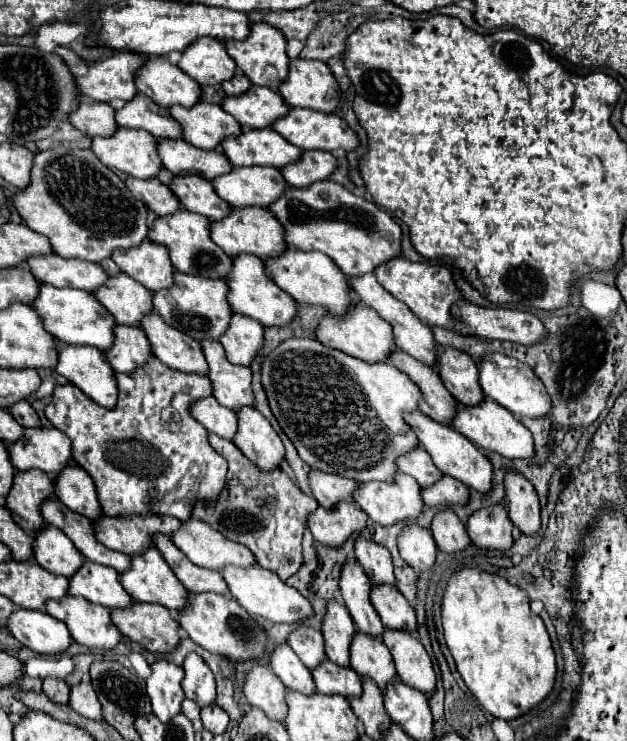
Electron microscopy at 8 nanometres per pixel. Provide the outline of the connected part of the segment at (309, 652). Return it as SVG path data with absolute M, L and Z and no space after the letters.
M300 625L288 637L288 643L310 671L314 671L316 667L322 665L322 661L326 661L324 637L322 637L322 633L318 629L312 629L308 625Z

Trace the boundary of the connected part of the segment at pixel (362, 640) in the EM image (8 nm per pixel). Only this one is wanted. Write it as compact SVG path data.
M360 631L350 647L350 663L362 679L372 679L382 691L386 691L386 687L398 679L394 659L386 645L380 639L362 635Z

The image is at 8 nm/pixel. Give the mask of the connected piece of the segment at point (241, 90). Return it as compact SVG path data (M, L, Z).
M238 69L238 75L234 75L234 79L222 83L222 89L226 91L228 97L238 97L244 95L248 89L252 87L252 83L246 79L246 75L242 75L242 71Z

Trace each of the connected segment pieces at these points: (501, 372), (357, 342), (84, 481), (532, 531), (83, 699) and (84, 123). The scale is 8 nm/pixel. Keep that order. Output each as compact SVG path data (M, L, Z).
M490 353L484 359L478 361L480 369L480 385L484 389L484 395L512 411L516 417L530 417L530 419L540 419L550 415L552 411L552 399L544 387L544 383L536 377L536 373L520 363L518 359L506 357L502 353Z
M362 303L354 311L350 311L350 319L334 319L332 315L322 317L316 327L316 335L318 335L318 341L324 343L326 347L344 351L346 355L358 357L366 363L386 363L390 355L396 351L392 325L384 321L372 307Z
M70 465L68 471L56 477L56 483L58 483L58 501L62 501L68 509L92 521L98 521L104 515L94 481L82 467Z
M508 473L504 479L506 485L506 507L510 513L512 507L512 523L528 537L538 535L540 531L540 503L536 489L520 475Z
M80 683L76 687L72 687L70 693L70 707L80 713L86 719L94 719L94 721L104 721L102 715L102 703L98 701L94 689L90 683Z
M82 101L80 109L74 111L74 115L70 115L70 123L88 137L114 135L118 129L116 109L110 107L108 103Z

